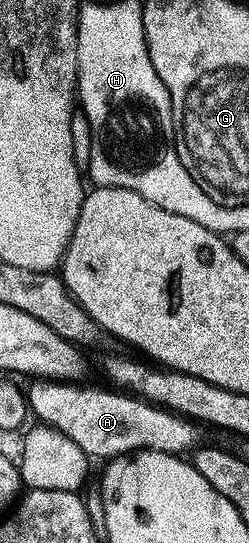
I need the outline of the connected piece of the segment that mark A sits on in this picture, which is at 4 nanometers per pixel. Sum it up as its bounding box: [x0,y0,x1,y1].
[28,380,203,460]

